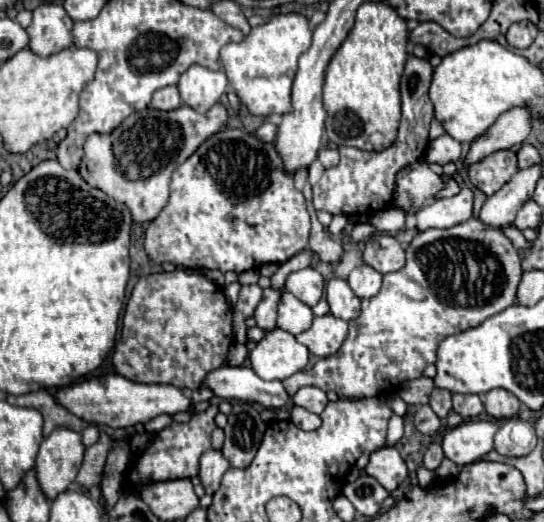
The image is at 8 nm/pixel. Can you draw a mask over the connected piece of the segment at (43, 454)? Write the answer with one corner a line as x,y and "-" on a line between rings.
56,428
56,432
42,440
36,460
36,478
48,500
66,492
76,480
84,450
80,434
68,428

